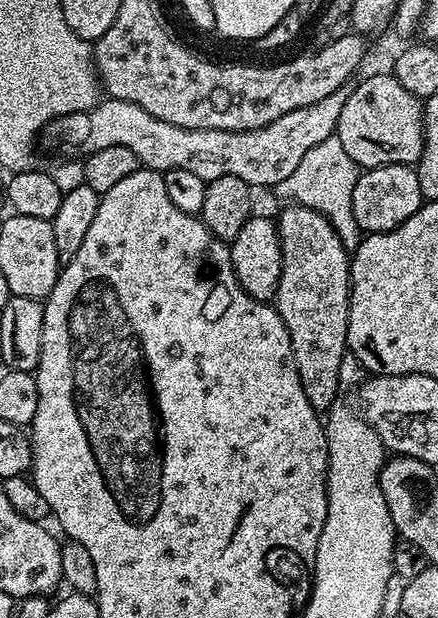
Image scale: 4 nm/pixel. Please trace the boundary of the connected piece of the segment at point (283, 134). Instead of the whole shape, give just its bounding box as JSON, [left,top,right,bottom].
[46,91,347,186]

